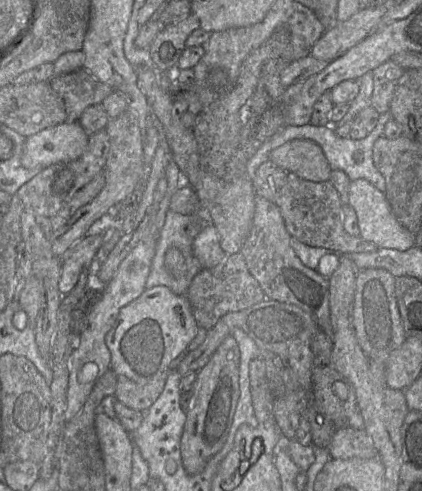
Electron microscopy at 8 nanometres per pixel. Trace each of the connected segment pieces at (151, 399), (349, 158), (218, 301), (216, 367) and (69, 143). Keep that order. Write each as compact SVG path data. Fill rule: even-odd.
M118 376L115 397L132 409L146 412L162 393L166 377L139 384L125 376Z
M390 111L384 114L381 114L377 122L377 125L370 132L370 134L367 137L359 140L355 140L350 137L343 138L338 136L334 130L334 126L315 126L312 124L285 126L279 132L274 134L268 140L266 140L261 145L261 147L257 150L254 156L248 161L247 167L246 167L246 176L252 179L257 168L262 163L269 160L269 155L274 149L278 148L279 146L291 140L307 139L307 140L314 141L321 147L332 170L344 171L348 175L351 181L354 181L357 179L368 180L372 185L374 185L381 192L386 193L385 179L374 165L372 150L373 150L375 141L379 137L384 135L385 125L391 118L392 118L392 114Z
M241 252L227 256L213 268L202 268L193 278L186 296L199 327L208 330L229 312L247 309L267 299L259 282L250 273Z
M229 335L221 343L208 363L198 371L193 385L193 398L181 437L180 449L185 471L194 475L225 444L240 396L240 349L236 339Z
M78 121L63 123L26 137L22 166L26 169L47 168L76 160L86 150L89 137Z

